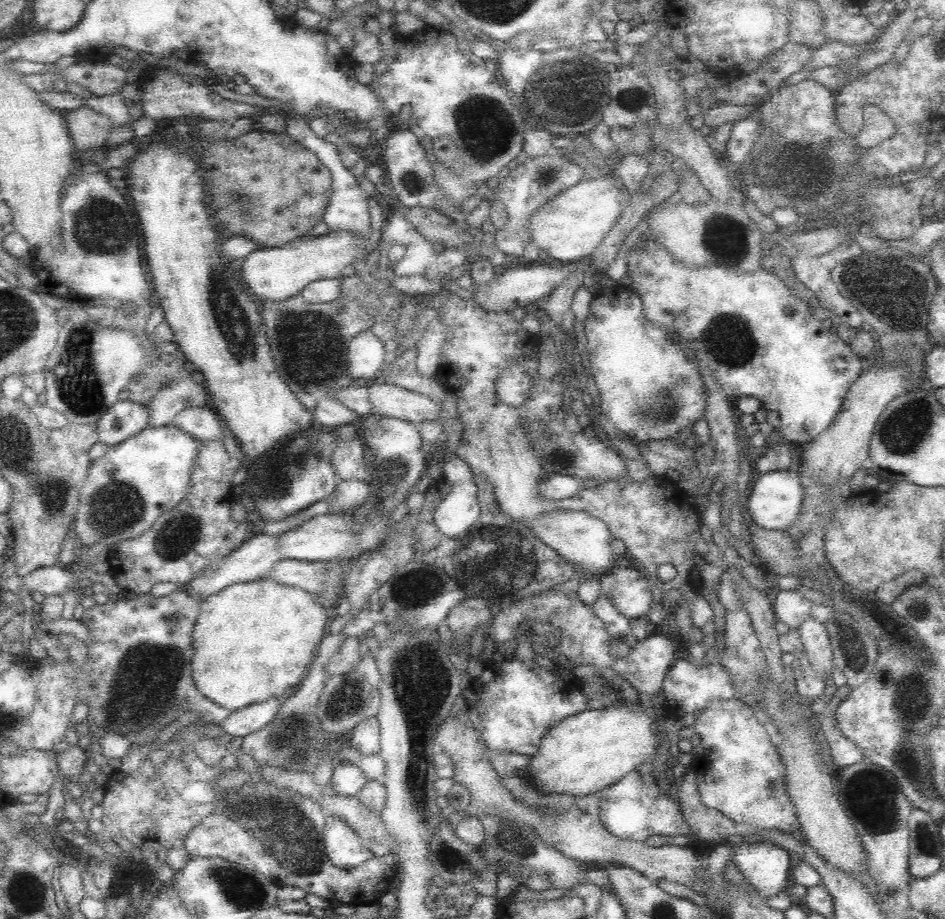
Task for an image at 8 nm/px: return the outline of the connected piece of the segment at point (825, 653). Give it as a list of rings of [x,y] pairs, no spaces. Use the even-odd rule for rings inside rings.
[[[808,616],[799,626],[803,647],[816,672],[830,675],[833,665],[833,650],[825,624]]]

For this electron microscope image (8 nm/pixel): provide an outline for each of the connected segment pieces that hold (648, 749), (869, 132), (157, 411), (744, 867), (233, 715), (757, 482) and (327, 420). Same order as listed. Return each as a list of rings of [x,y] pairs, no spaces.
[[[606,705],[598,710],[583,710],[570,715],[550,727],[538,744],[537,754],[531,758],[531,782],[541,794],[553,796],[581,797],[597,794],[612,784],[619,782],[626,774],[636,771],[643,762],[653,759],[658,748],[658,737],[654,733],[654,719],[646,713],[646,709],[630,706]]]
[[[866,105],[863,108],[862,130],[854,140],[858,150],[874,148],[894,134],[894,121],[876,105]]]
[[[189,373],[188,376],[182,376],[182,378],[163,386],[148,405],[150,411],[149,426],[169,426],[179,412],[182,412],[185,408],[210,406],[210,400],[207,391],[204,391],[200,384],[194,382]]]
[[[748,842],[740,844],[738,848],[733,850],[733,862],[745,877],[744,880],[752,884],[758,892],[758,896],[762,898],[771,898],[781,890],[790,889],[793,866],[796,861],[794,861],[790,852],[774,846],[772,842],[760,842],[758,846],[748,844]]]
[[[284,697],[270,698],[269,701],[245,706],[230,712],[220,724],[222,734],[228,733],[232,738],[256,732],[274,720]]]
[[[788,470],[755,474],[747,492],[747,517],[762,528],[786,530],[798,518],[798,510],[802,506],[804,489],[800,480],[799,473]]]
[[[332,395],[318,397],[314,408],[313,420],[318,421],[326,428],[342,427],[344,425],[359,425],[362,418],[357,412],[346,408],[342,403],[334,400]]]

